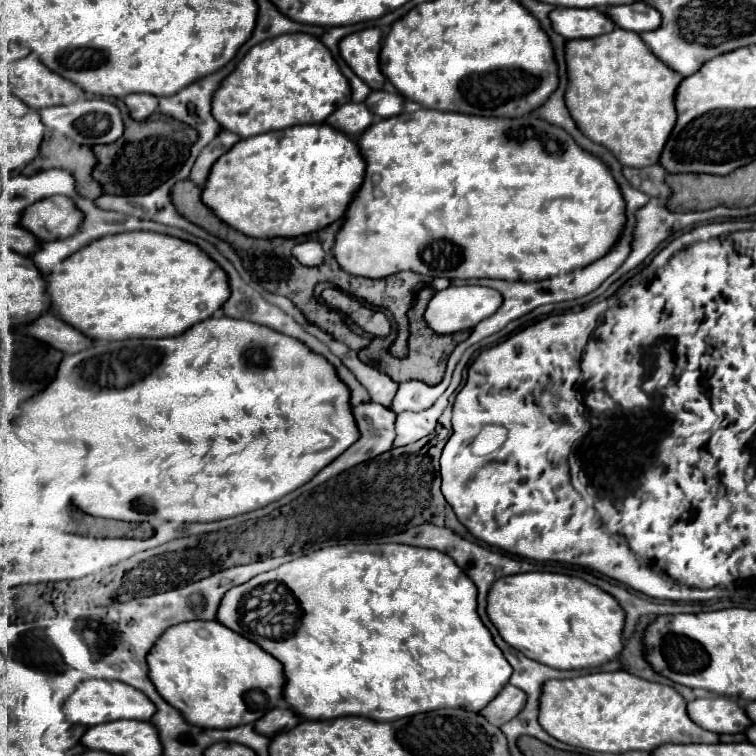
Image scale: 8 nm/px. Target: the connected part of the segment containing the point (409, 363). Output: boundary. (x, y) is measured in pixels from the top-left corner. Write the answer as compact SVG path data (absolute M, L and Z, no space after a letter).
M431 286L423 288L417 296L417 304L413 304L413 308L407 312L409 316L409 324L411 324L411 336L409 336L409 356L407 358L393 358L385 352L377 352L377 354L369 354L369 364L375 366L377 370L389 374L395 382L407 382L407 380L423 380L427 384L439 384L443 380L445 374L445 366L447 366L447 358L453 352L453 348L457 344L461 344L463 340L467 340L467 336L471 336L473 330L461 330L457 334L437 334L429 328L429 324L423 318L425 306L427 302L435 296L435 290Z

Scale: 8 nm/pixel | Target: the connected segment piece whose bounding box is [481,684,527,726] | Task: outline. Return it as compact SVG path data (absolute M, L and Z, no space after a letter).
M507 684L507 686L491 700L491 704L487 704L487 706L483 708L481 714L483 714L487 720L491 720L491 724L503 726L505 722L509 722L511 718L515 718L515 716L521 712L521 708L523 708L523 704L525 704L525 698L527 698L527 696L525 696L523 690Z

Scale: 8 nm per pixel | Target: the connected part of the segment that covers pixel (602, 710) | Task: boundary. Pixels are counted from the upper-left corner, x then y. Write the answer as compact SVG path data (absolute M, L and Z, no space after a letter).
M625 670L587 674L587 676L579 676L571 680L547 680L541 692L539 724L553 738L565 744L595 750L595 752L629 752L629 750L653 752L657 746L663 746L667 742L671 744L693 744L693 742L715 744L719 742L719 734L697 726L687 716L685 700L671 686L643 680Z

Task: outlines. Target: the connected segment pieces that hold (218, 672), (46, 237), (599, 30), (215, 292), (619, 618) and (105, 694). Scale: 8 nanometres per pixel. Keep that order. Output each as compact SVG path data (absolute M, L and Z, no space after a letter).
M217 620L211 622L183 622L165 630L165 634L155 642L149 656L149 678L155 684L157 692L175 706L189 724L201 728L235 728L259 720L269 710L277 708L283 700L285 672L283 664L275 660L269 652L263 652L251 640L239 636Z
M49 196L23 212L21 226L31 230L41 242L51 242L71 236L79 228L79 220L83 220L83 212L79 212L71 198Z
M555 8L549 18L555 32L567 40L595 38L615 30L613 20L597 8Z
M123 232L123 234L99 238L91 242L89 246L81 248L79 252L75 252L73 256L69 256L67 260L63 260L61 264L57 264L51 276L47 276L47 292L49 292L53 308L61 314L61 318L73 324L83 334L91 336L93 340L129 340L129 338L167 338L167 336L183 334L187 328L191 328L199 320L207 320L217 310L221 310L227 296L231 296L231 286L227 286L227 272L219 264L215 264L215 260L209 258L197 244L185 242L181 238L171 238L167 234L155 234L155 232Z
M527 572L507 576L491 586L487 614L503 640L525 656L559 670L597 668L619 658L623 650L625 610L605 590L577 576Z
M85 680L79 684L79 688L65 700L63 712L67 722L71 724L83 724L83 726L97 726L111 720L151 720L155 714L155 704L143 696L137 688L131 688L129 684L117 682L117 680Z

